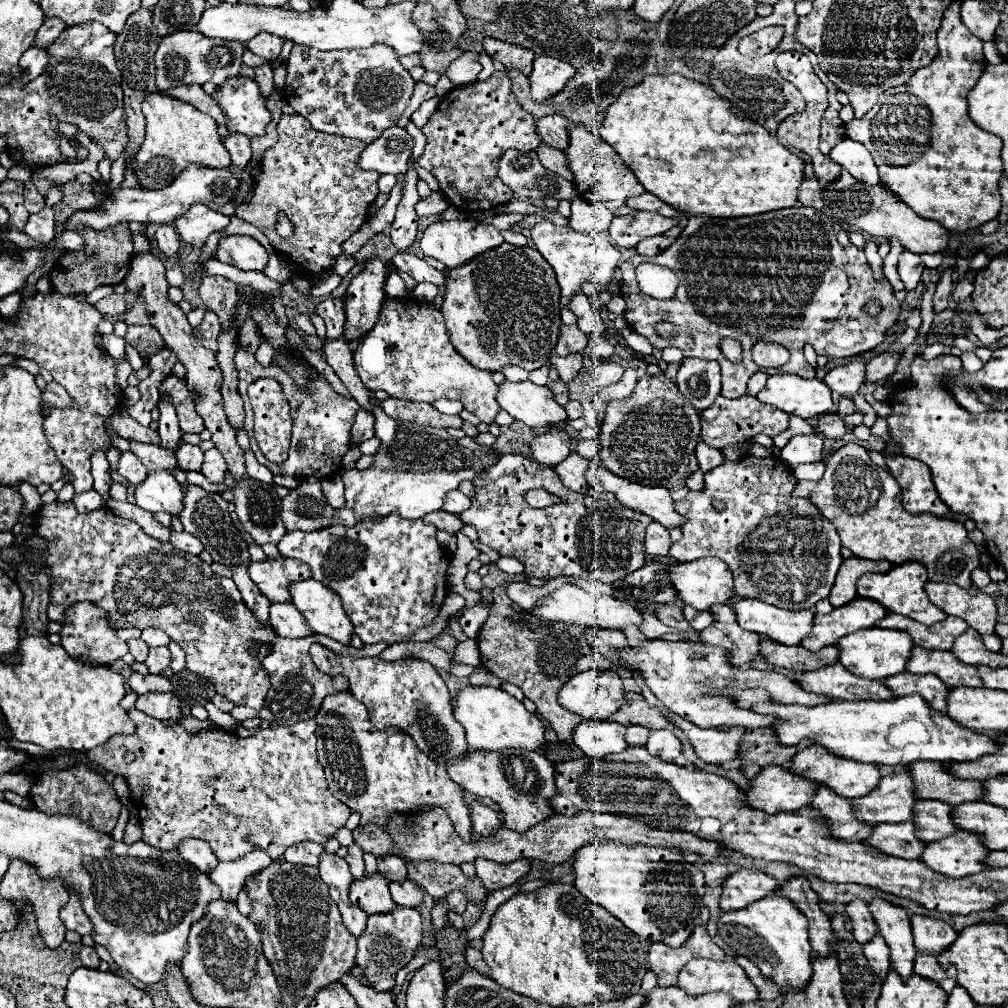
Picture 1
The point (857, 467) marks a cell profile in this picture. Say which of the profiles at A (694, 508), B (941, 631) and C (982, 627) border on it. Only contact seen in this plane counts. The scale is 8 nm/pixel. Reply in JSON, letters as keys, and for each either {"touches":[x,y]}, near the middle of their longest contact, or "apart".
{"A":{"touches":[819,512]},"B":"apart","C":{"touches":[951,583]}}

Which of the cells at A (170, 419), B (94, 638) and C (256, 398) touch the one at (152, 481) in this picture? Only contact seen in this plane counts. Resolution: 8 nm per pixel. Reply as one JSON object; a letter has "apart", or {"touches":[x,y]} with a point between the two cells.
{"A":"apart","B":"apart","C":"apart"}

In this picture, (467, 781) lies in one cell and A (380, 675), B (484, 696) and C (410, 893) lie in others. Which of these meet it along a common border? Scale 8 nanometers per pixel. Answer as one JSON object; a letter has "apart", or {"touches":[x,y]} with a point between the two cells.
{"A":{"touches":[457,759]},"B":{"touches":[504,749]},"C":"apart"}

